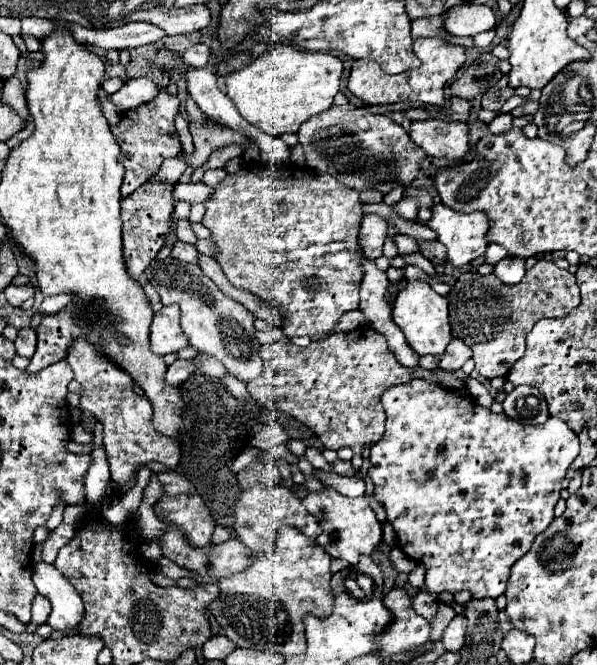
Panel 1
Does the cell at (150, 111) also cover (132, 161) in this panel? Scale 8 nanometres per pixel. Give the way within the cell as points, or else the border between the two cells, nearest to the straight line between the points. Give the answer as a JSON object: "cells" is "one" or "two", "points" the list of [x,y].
{"cells":"one","points":[[137,136]]}

